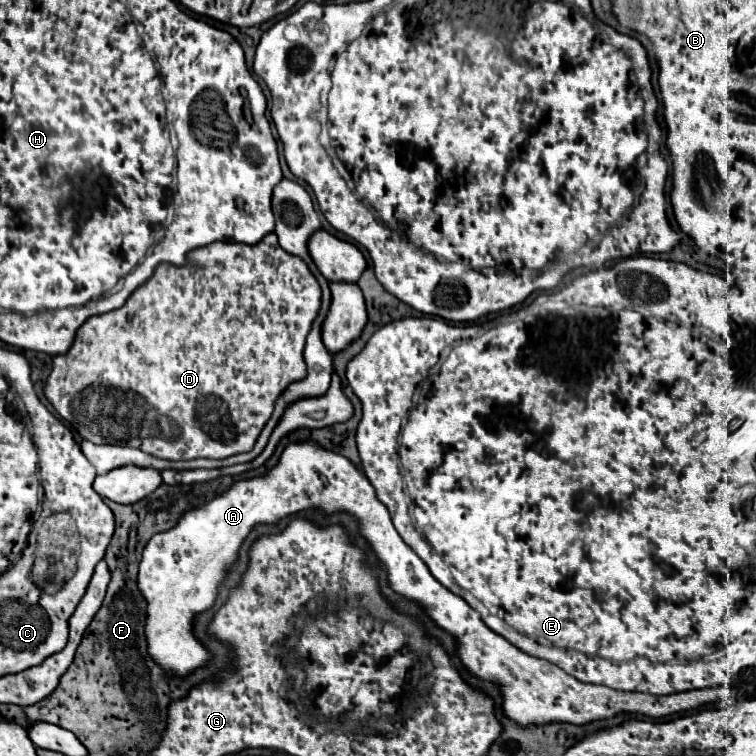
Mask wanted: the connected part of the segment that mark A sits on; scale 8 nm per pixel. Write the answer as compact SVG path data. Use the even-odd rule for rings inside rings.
M313 440L287 444L281 458L279 458L279 462L265 476L235 482L229 490L217 494L209 502L183 512L181 518L177 520L177 524L171 530L159 532L147 542L147 546L143 550L143 556L141 556L141 562L139 562L137 588L141 590L141 596L147 602L147 618L145 618L147 654L153 658L153 662L165 674L169 674L171 678L187 678L197 668L207 666L207 662L211 660L211 652L197 640L197 636L193 636L193 618L197 614L207 612L209 608L213 608L219 586L225 582L227 572L237 562L239 548L245 542L245 538L249 536L249 532L257 524L275 526L279 520L283 520L291 514L303 512L303 510L311 510L311 508L317 508L327 516L335 514L335 512L347 512L349 516L355 518L355 522L359 526L359 534L367 540L367 544L373 550L373 554L377 556L377 560L385 566L387 582L393 588L393 592L407 598L409 602L421 604L425 608L425 614L441 630L455 636L455 642L457 642L455 654L461 660L461 664L475 678L493 682L501 688L503 714L509 720L513 720L517 726L543 726L543 724L551 724L551 722L569 722L569 724L575 724L575 726L583 726L583 724L589 724L589 722L613 718L621 712L625 712L625 714L645 714L649 718L663 718L663 716L669 716L669 714L675 714L675 712L699 708L699 706L709 704L709 702L723 702L723 698L729 700L729 688L727 686L713 686L713 688L703 688L703 690L677 692L677 694L669 694L669 696L653 696L653 694L641 694L641 692L617 692L617 690L611 690L611 688L605 688L605 686L593 686L593 684L579 682L577 678L565 674L555 664L551 664L547 660L537 660L537 658L521 652L519 648L509 644L505 638L501 638L499 634L489 630L483 624L481 616L461 596L453 594L451 590L447 590L445 586L441 586L433 578L433 574L423 564L423 560L397 534L385 504L381 504L377 500L375 488L371 486L367 476L361 470L357 470L357 466L349 458L345 458L341 454L335 454L331 450L325 450Z

